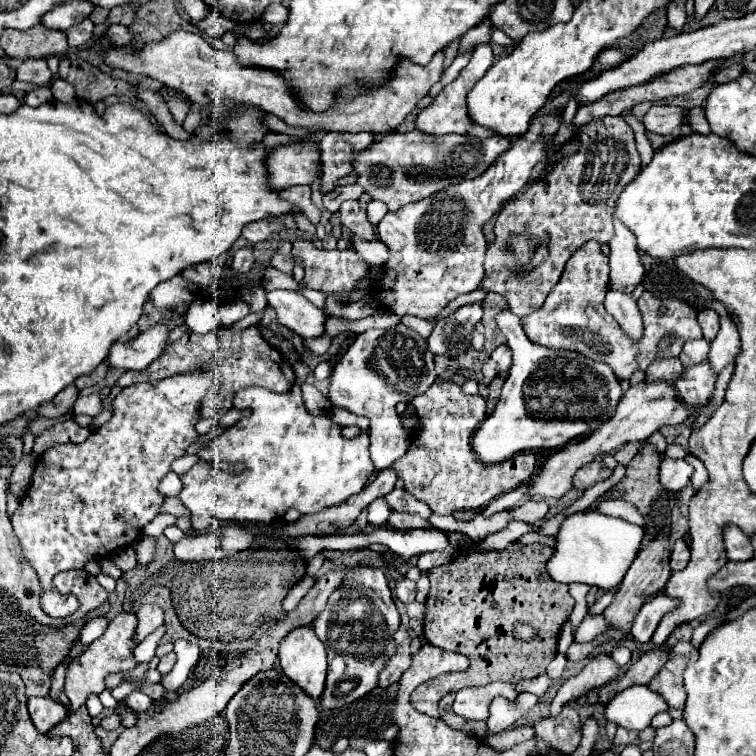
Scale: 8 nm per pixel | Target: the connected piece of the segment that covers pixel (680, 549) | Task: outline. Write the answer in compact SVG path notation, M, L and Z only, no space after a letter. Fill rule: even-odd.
M676 540L674 550L670 554L670 568L672 568L672 572L684 568L684 564L688 564L688 560L690 560L690 548L688 548L688 544L684 540Z

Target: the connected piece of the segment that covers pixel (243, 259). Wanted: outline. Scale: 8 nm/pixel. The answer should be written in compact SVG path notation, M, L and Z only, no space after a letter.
M244 246L240 250L234 252L232 256L232 268L238 270L238 272L248 272L254 264L254 256L252 256L252 248L250 246Z

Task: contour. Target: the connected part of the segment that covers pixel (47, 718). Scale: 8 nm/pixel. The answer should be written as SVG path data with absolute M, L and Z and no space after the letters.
M30 696L28 698L28 712L30 712L30 718L32 718L34 726L42 734L50 732L68 714L66 706L62 706L60 702L52 700L52 698L40 698L40 696Z

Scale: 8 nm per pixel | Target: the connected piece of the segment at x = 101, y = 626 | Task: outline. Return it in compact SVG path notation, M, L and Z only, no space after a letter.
M98 616L98 618L90 620L90 622L86 622L82 632L80 632L80 644L84 644L84 646L92 644L96 638L100 638L104 634L106 626L108 626L108 620L104 616Z

